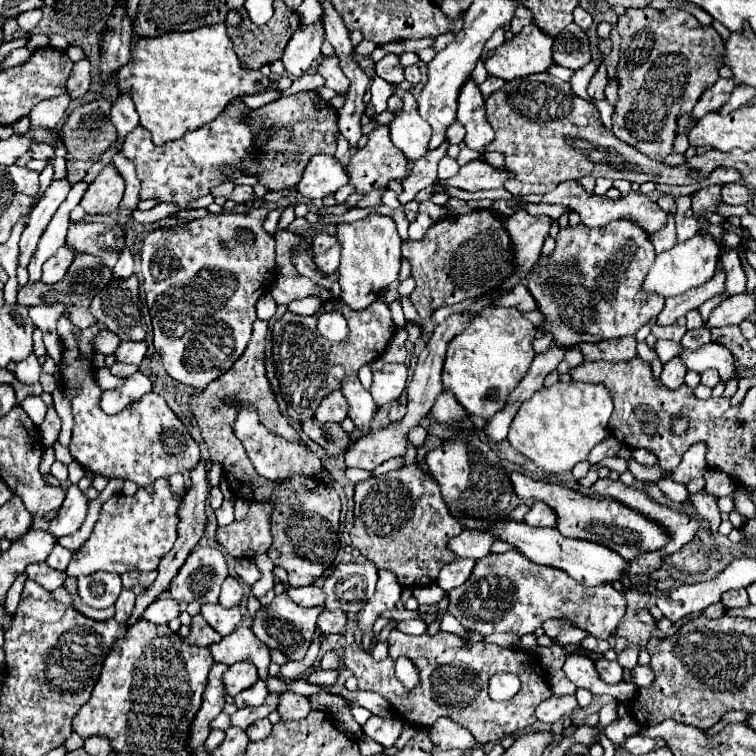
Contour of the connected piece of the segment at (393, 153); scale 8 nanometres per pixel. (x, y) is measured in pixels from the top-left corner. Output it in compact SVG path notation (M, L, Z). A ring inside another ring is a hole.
M388 125L376 127L368 135L366 147L358 149L348 165L350 183L358 193L368 193L376 189L388 189L392 179L402 181L408 173L408 161L400 149L390 141ZM352 163L366 173L352 173Z

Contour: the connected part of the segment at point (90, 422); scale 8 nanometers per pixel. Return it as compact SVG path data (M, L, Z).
M66 315L58 319L58 337L62 343L60 377L68 391L74 415L72 441L68 447L74 461L94 475L106 479L130 479L136 485L150 485L160 477L168 479L174 473L188 473L194 469L200 461L198 443L158 393L147 393L116 415L108 415L100 409L102 389L94 375L94 339L98 333L98 323L80 329Z

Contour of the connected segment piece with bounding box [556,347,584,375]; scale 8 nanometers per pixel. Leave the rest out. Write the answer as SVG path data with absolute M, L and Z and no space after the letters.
M574 347L574 349L570 349L568 353L566 353L566 357L562 359L562 363L558 365L558 373L562 375L562 373L570 373L576 365L580 365L584 359L582 359L582 353L580 353L580 349L578 347Z

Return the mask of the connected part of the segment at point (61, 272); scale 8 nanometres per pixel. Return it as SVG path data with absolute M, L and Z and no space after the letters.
M64 245L62 249L58 249L58 251L44 263L42 281L44 281L44 283L50 283L50 285L52 285L52 283L58 283L58 281L66 275L72 259L74 259L74 253L72 253L70 247Z

